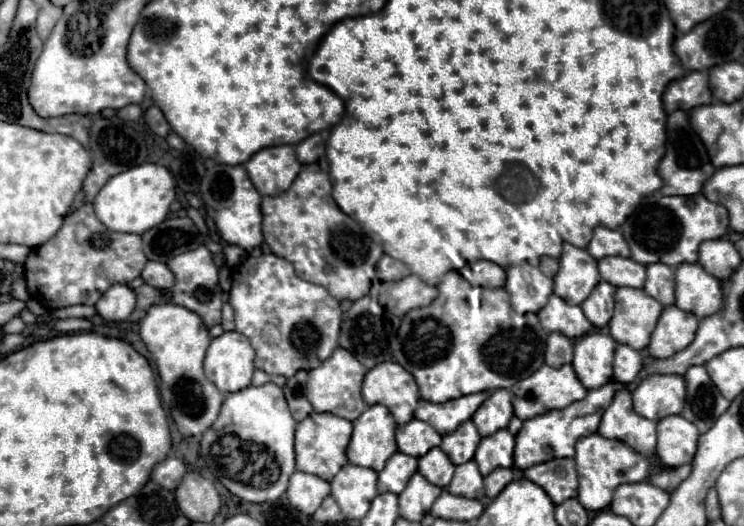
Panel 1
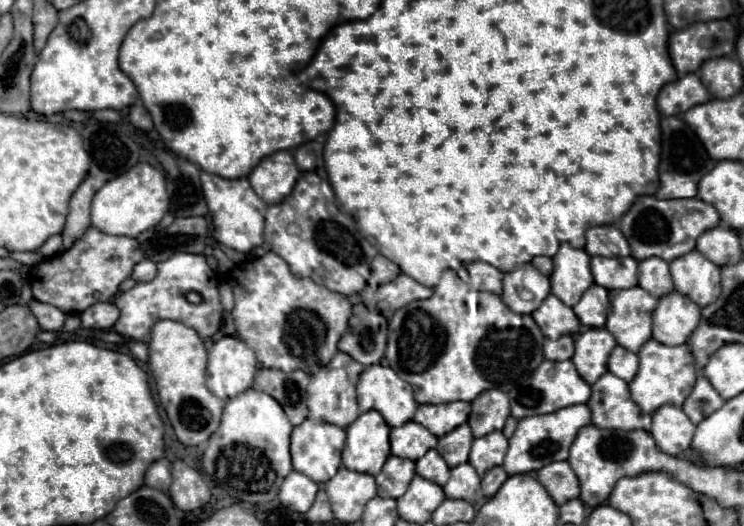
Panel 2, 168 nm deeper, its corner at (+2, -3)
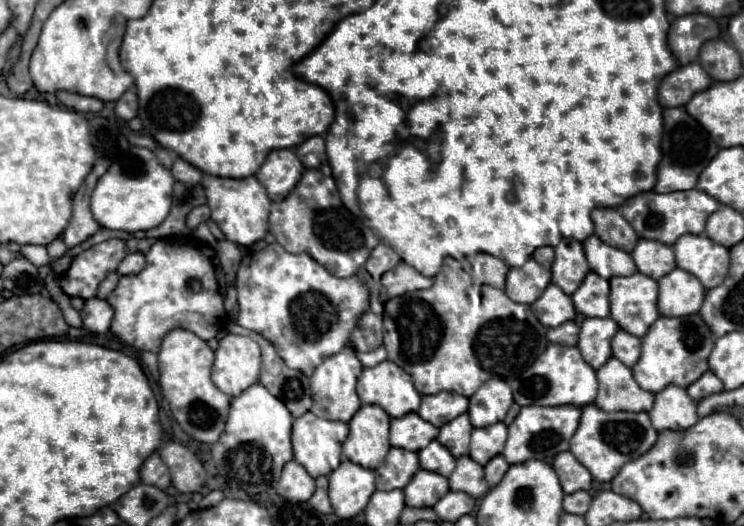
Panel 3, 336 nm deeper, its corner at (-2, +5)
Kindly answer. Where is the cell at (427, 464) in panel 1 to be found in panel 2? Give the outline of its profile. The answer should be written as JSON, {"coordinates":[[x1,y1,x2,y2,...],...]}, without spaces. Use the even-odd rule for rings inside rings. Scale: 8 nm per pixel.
{"coordinates":[[429,450,423,458,417,460,417,474,425,480,431,480,443,486,449,480,449,466,445,464,445,460,437,450]]}

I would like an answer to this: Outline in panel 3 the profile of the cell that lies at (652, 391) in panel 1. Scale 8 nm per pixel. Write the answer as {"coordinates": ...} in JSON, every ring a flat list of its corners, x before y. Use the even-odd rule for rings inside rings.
{"coordinates":[[691,314,685,318,665,318,659,316,659,320,649,328,647,336,641,338,641,358,637,366,633,366,633,376,637,378,637,384,647,392,661,392,669,384,675,384,679,388,691,386,695,380,701,378,707,366,707,358,713,350,715,336,705,326,699,314]]}

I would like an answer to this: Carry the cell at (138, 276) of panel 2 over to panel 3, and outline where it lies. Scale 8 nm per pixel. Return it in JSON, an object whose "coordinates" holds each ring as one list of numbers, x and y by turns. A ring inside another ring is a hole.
{"coordinates":[[133,252,133,254,129,254,123,262,121,262,121,266,117,268,117,274,119,276,129,276,129,274,139,274,143,268,145,268,145,254,141,254,141,252]]}

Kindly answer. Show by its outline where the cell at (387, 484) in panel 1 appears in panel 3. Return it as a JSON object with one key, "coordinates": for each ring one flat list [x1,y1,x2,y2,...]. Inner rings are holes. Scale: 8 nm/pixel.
{"coordinates":[[391,448,385,462,375,470,377,490,389,492,395,488,405,488,417,470,419,470,417,452,403,450,403,448]]}

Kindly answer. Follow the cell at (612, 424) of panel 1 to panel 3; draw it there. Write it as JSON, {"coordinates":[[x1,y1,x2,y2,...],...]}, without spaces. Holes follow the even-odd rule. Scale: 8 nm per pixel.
{"coordinates":[[609,358,601,370,597,370,599,392,595,406,605,412,649,412,653,408,653,394,639,388,631,368,621,360]]}

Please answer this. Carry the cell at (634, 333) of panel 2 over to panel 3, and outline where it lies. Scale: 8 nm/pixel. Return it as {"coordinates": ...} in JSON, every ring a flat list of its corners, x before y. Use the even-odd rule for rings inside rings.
{"coordinates":[[635,272,627,278,611,278,611,318,625,332,643,338,649,326,659,318,657,282]]}

